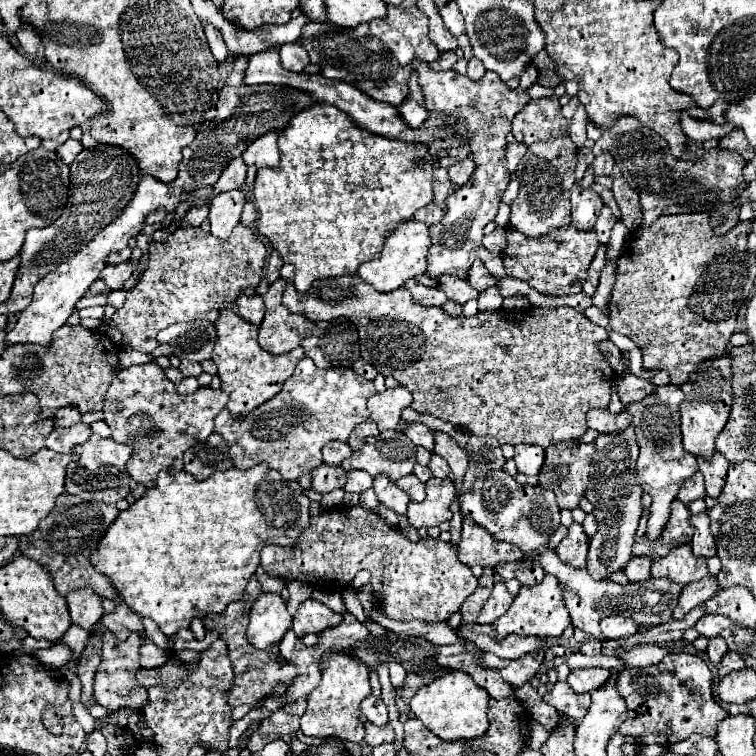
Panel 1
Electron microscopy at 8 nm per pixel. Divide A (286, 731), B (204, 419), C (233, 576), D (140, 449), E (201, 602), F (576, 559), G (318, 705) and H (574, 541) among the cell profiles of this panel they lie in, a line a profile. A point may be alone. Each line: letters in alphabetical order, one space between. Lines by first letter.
A
B D
C E
F H
G

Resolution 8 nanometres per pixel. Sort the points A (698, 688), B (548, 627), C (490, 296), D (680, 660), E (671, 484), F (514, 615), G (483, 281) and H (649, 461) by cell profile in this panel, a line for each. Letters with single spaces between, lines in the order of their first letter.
A D
B F
C
E H
G

